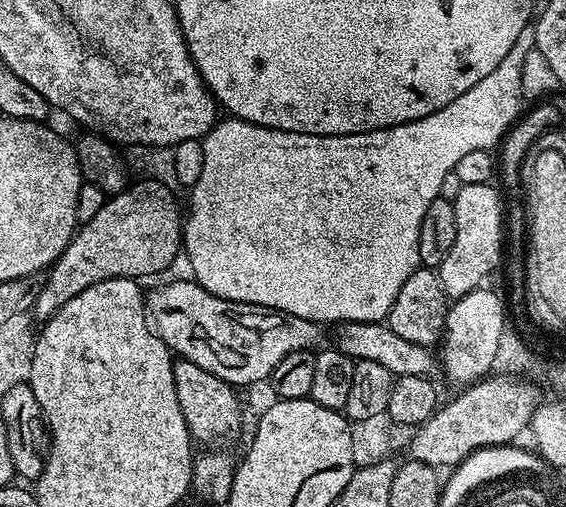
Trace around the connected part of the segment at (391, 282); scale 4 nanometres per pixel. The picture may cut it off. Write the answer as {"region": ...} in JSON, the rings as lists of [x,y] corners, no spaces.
{"region":[[[528,27],[517,35],[517,43],[513,43],[513,51],[481,79],[481,83],[473,83],[465,95],[457,95],[453,103],[445,103],[441,111],[433,111],[433,115],[425,115],[425,119],[417,119],[409,123],[401,123],[384,129],[374,129],[364,133],[349,135],[309,135],[308,133],[290,133],[284,129],[270,129],[243,121],[239,117],[228,116],[227,121],[216,120],[211,130],[201,138],[205,151],[205,164],[201,166],[201,179],[190,186],[191,202],[185,205],[183,217],[182,252],[187,253],[187,261],[191,264],[190,276],[205,291],[217,295],[233,303],[260,305],[266,309],[276,309],[292,313],[294,317],[304,317],[320,323],[342,323],[345,321],[383,321],[393,307],[393,299],[401,292],[405,279],[420,268],[419,236],[421,235],[421,219],[425,219],[425,211],[433,199],[437,199],[441,191],[441,182],[447,173],[455,172],[457,162],[469,151],[478,149],[494,150],[506,138],[508,129],[519,120],[525,109],[525,98],[521,91],[521,63],[525,63],[525,55],[535,48],[534,28]]]}

